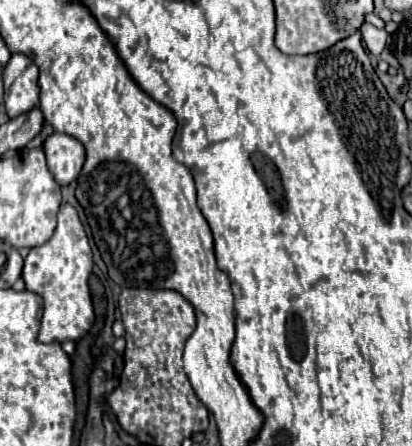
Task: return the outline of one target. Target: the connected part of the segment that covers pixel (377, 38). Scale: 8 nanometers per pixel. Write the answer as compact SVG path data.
M364 24L364 26L362 26L362 38L364 38L368 50L378 56L378 54L386 48L386 38L388 38L388 34L386 34L386 30L378 30L378 28L374 28L372 24Z

